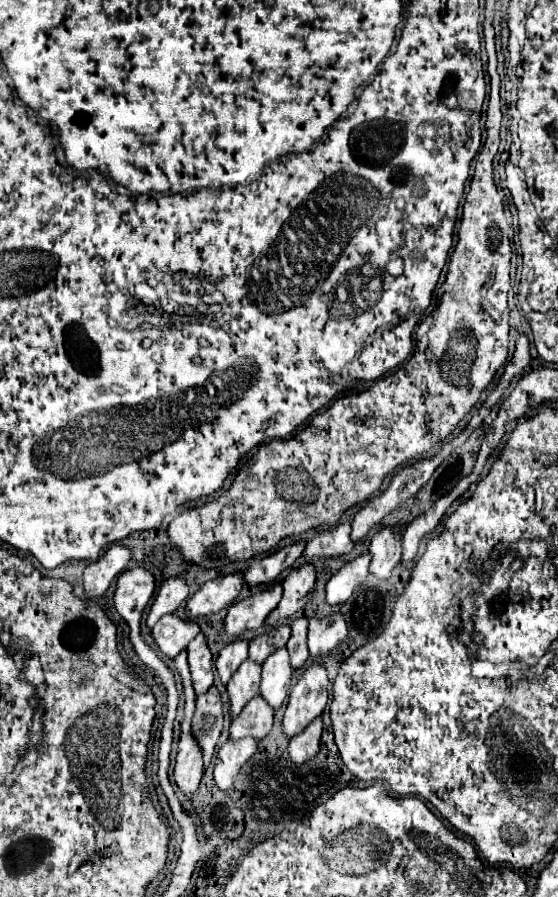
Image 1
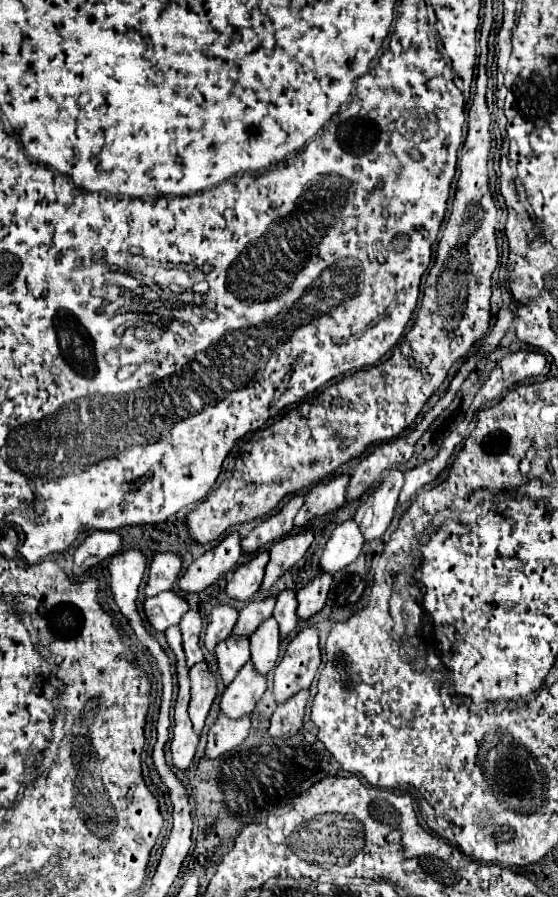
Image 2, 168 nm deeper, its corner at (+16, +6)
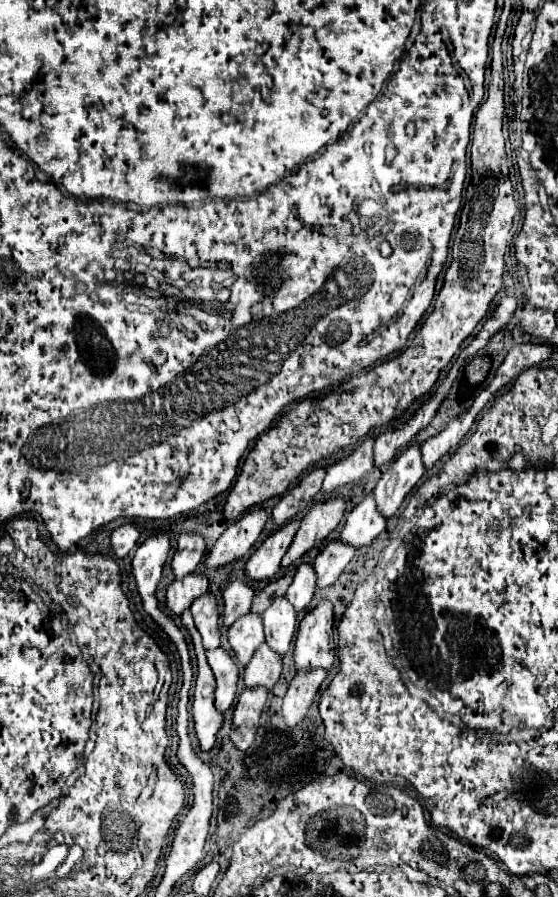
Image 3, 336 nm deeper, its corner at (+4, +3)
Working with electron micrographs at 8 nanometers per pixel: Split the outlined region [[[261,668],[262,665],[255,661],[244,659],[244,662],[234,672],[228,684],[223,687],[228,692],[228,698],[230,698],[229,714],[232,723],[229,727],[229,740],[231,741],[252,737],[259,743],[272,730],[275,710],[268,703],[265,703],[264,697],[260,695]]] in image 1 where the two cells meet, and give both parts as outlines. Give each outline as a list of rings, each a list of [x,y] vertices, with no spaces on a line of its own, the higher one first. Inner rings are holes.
[[[244,659],[223,689],[228,692],[230,719],[234,721],[248,702],[260,695],[262,665]]]
[[[256,696],[230,724],[229,740],[238,741],[252,737],[257,743],[261,742],[272,730],[274,712],[275,710],[265,703],[264,697]]]

